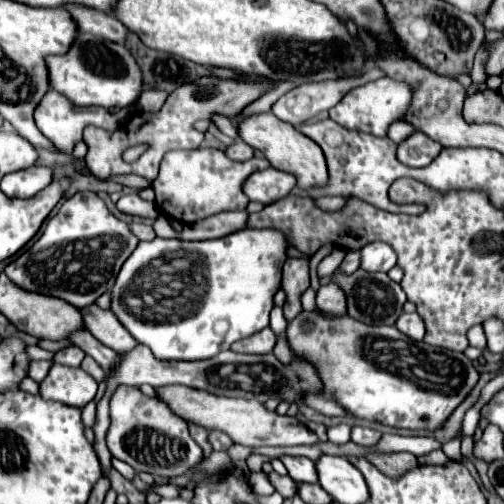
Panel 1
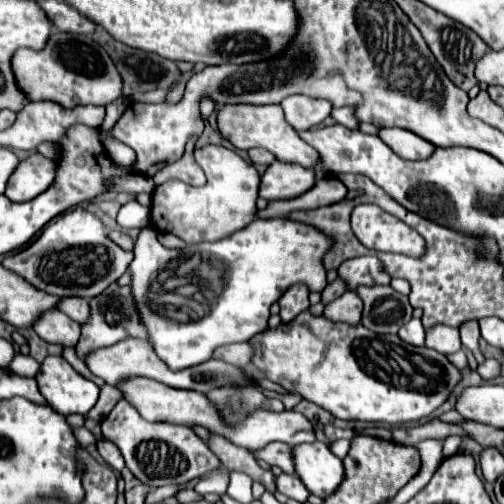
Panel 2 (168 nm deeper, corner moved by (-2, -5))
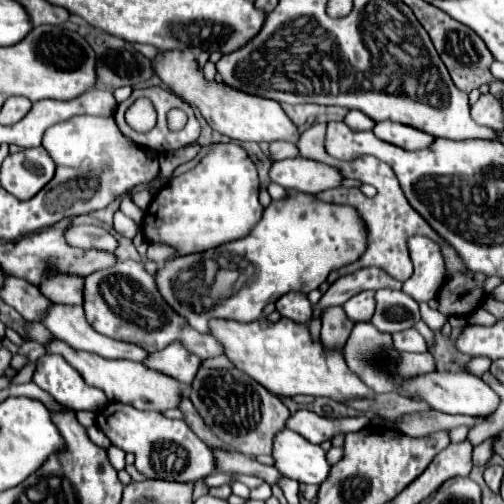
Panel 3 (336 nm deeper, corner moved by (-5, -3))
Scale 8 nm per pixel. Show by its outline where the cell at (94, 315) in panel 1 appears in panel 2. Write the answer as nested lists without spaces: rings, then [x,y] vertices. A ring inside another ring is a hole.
[[[61,299],[61,303],[57,303],[57,309],[77,323],[85,323],[85,319],[89,317],[87,299]]]

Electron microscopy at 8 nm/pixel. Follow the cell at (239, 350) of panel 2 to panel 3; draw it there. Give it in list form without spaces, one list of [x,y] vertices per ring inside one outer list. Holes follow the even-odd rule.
[[[120,261],[116,269],[102,269],[100,273],[92,273],[92,277],[86,277],[84,281],[84,313],[86,321],[102,335],[118,341],[128,341],[134,345],[140,345],[142,349],[148,349],[150,353],[164,349],[176,337],[192,349],[200,359],[212,359],[218,355],[224,355],[224,347],[216,341],[212,335],[200,335],[194,329],[188,329],[168,305],[164,305],[164,299],[160,293],[156,293],[154,277],[144,271],[142,263],[136,261]]]

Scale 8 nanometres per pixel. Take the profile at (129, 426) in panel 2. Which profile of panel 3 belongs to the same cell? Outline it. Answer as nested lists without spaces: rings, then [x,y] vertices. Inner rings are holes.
[[[108,403],[104,409],[100,409],[96,425],[112,441],[112,445],[136,455],[134,467],[146,479],[196,483],[216,471],[214,453],[196,437],[188,425],[184,425],[184,421],[168,419],[160,413],[144,413],[124,403]]]

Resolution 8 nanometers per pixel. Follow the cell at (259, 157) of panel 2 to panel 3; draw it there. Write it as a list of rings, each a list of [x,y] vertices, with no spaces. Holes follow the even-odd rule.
[[[282,141],[270,143],[270,157],[272,157],[272,161],[288,159],[288,157],[296,157],[296,155],[298,155],[296,145],[288,145],[288,143],[282,143]]]

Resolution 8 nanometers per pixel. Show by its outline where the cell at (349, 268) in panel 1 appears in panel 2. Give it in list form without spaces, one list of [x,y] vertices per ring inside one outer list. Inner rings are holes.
[[[335,279],[333,283],[329,283],[325,289],[323,289],[323,305],[329,305],[333,299],[337,299],[337,297],[341,297],[343,293],[347,291],[347,287],[345,287],[345,283],[341,281],[341,279]]]

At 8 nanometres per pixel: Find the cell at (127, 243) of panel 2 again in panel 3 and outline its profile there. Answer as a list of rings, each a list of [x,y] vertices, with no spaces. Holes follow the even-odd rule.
[[[78,225],[68,229],[66,233],[68,243],[76,247],[94,247],[94,249],[104,249],[104,251],[116,251],[118,249],[118,239],[108,233],[102,227],[96,225]]]

